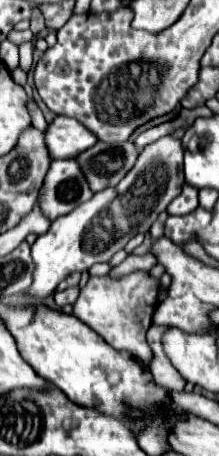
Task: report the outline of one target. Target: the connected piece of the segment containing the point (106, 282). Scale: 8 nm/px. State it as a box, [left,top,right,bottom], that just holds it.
[72,270,160,368]

